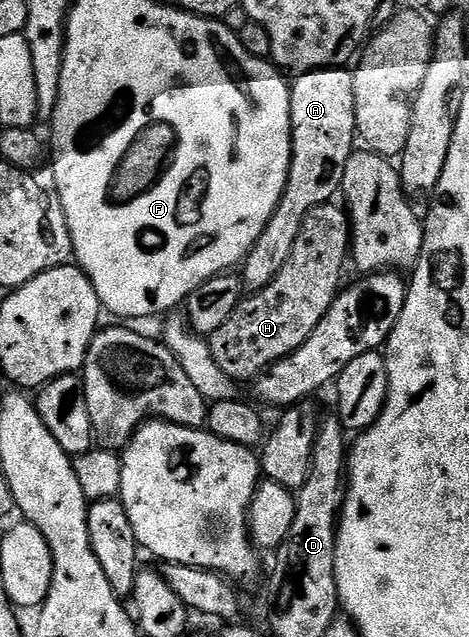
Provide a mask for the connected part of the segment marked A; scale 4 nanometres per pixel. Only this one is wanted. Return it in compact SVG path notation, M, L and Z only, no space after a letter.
M344 67L317 69L316 72L299 74L293 80L290 93L289 177L272 219L241 266L245 294L259 293L279 274L292 253L308 211L314 206L329 204L333 196L341 192L344 168L356 149L358 136L355 125L355 81L351 70Z

